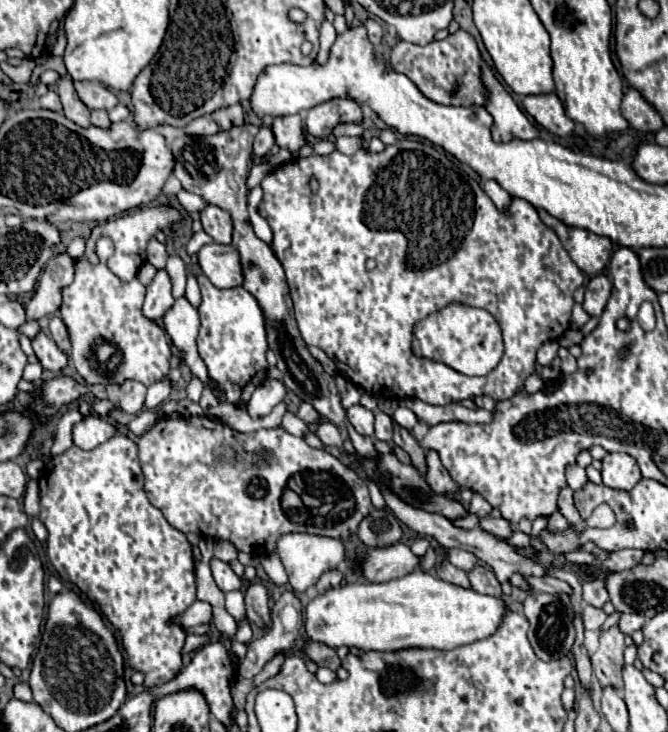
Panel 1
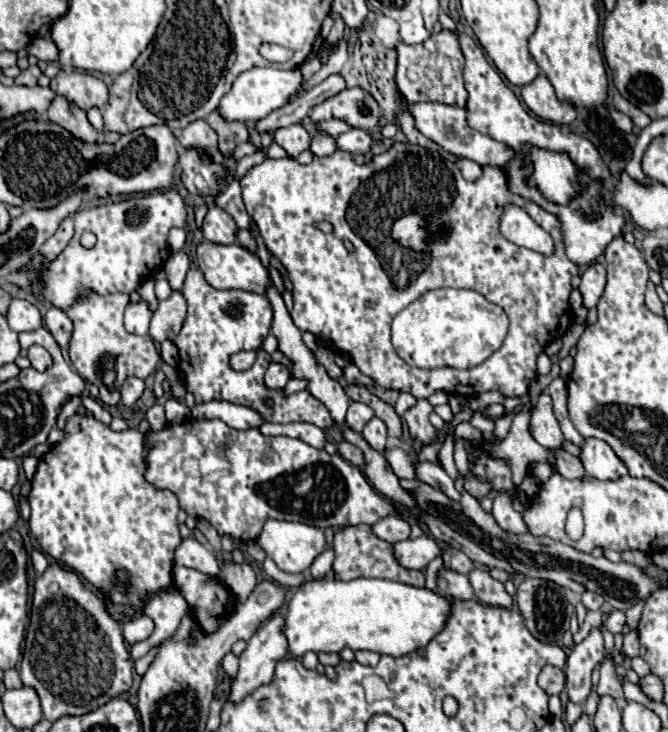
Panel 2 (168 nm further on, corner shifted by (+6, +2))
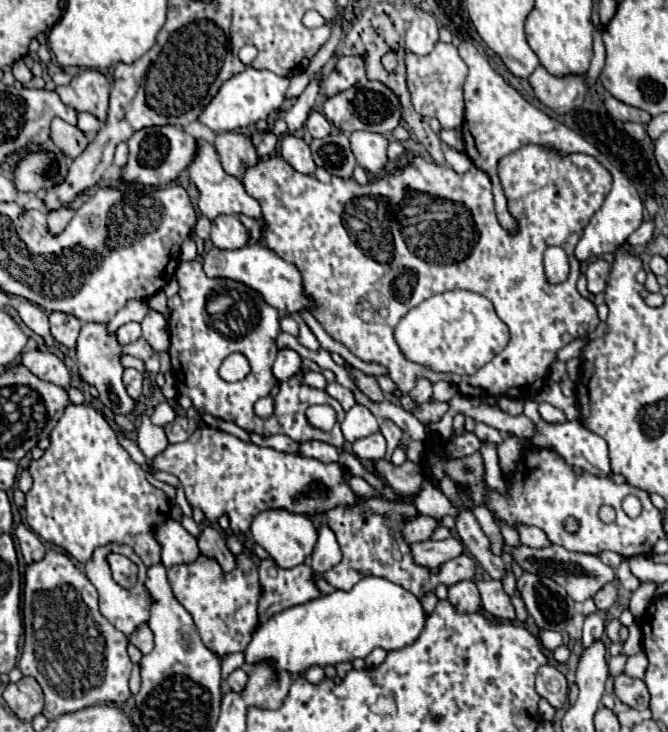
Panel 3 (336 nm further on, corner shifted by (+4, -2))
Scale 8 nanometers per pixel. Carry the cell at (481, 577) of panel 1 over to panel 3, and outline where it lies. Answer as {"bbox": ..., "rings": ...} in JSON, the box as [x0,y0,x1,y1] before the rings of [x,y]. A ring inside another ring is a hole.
{"bbox":[478,581,516,621],"rings":[[[478,581],[478,591],[482,595],[482,609],[486,613],[490,613],[496,619],[502,621],[516,621],[516,613],[514,613],[514,605],[510,601],[510,597],[504,593],[502,583],[500,581]]]}

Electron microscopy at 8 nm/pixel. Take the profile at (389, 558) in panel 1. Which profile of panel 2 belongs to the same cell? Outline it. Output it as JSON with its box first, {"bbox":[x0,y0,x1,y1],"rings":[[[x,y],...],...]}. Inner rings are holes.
{"bbox":[394,535,442,571],"rings":[[[422,535],[418,539],[398,541],[394,545],[394,555],[400,561],[400,565],[404,565],[406,569],[422,571],[440,553],[442,553],[440,545],[430,535]]]}

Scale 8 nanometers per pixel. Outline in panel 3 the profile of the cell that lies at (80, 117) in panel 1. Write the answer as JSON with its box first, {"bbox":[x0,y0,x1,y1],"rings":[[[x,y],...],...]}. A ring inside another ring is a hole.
{"bbox":[50,117,88,157],"rings":[[[56,117],[52,121],[52,133],[50,139],[54,141],[54,145],[66,153],[68,157],[78,157],[86,145],[88,145],[88,137],[84,135],[84,131],[80,131],[76,125],[70,125],[66,121],[62,121],[60,117]]]}

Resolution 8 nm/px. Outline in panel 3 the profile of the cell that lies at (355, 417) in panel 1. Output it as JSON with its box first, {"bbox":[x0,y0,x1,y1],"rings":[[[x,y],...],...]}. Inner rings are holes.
{"bbox":[342,403,380,443],"rings":[[[358,403],[346,413],[346,419],[342,421],[342,433],[344,433],[346,441],[350,441],[350,443],[372,435],[378,429],[380,429],[380,425],[378,425],[378,419],[372,415],[372,411]]]}

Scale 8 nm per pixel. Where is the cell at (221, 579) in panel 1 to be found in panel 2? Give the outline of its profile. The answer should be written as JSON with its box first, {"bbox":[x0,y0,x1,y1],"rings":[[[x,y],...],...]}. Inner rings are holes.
{"bbox":[174,537,220,577],"rings":[[[194,537],[182,539],[182,543],[178,545],[178,549],[174,553],[174,565],[192,567],[192,569],[198,569],[198,571],[202,571],[206,575],[220,577],[218,559],[204,545],[200,545]]]}

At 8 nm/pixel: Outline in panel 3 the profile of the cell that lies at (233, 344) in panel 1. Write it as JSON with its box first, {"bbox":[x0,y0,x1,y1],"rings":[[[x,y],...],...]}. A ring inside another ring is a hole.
{"bbox":[168,261,344,447],"rings":[[[198,261],[180,263],[176,279],[180,283],[180,291],[168,299],[168,305],[172,307],[168,353],[172,359],[172,373],[178,381],[178,393],[190,397],[198,413],[210,413],[224,421],[234,421],[238,427],[264,437],[284,433],[298,443],[320,439],[334,447],[342,447],[344,435],[340,431],[340,423],[344,419],[344,411],[340,403],[326,395],[326,391],[302,385],[302,373],[294,375],[286,383],[278,383],[272,375],[272,363],[276,359],[276,335],[280,331],[278,311],[270,307],[260,293],[242,283],[206,277]],[[236,351],[246,355],[252,369],[246,375],[246,381],[228,383],[220,377],[218,369],[222,361]],[[270,393],[274,397],[274,413],[268,419],[260,419],[252,407],[256,399]],[[312,405],[330,405],[338,413],[338,421],[332,431],[320,431],[308,423],[306,409]]]}

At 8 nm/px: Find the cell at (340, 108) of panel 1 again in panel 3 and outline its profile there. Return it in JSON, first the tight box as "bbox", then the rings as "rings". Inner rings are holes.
{"bbox":[322,79,400,135],"rings":[[[362,79],[358,85],[326,99],[322,113],[330,123],[334,123],[344,133],[352,133],[352,131],[362,129],[362,131],[386,135],[386,133],[392,133],[392,129],[400,125],[400,105],[398,105],[396,95],[388,87],[384,87],[382,83],[368,81],[368,79]]]}

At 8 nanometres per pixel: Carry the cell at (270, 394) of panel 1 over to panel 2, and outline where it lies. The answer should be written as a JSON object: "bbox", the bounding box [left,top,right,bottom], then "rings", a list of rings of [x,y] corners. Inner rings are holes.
{"bbox":[264,361,292,389],"rings":[[[272,361],[272,363],[268,365],[268,369],[266,369],[264,381],[266,381],[266,385],[268,385],[270,389],[284,389],[284,385],[286,385],[288,379],[290,379],[290,375],[292,375],[292,373],[290,373],[288,367]]]}

